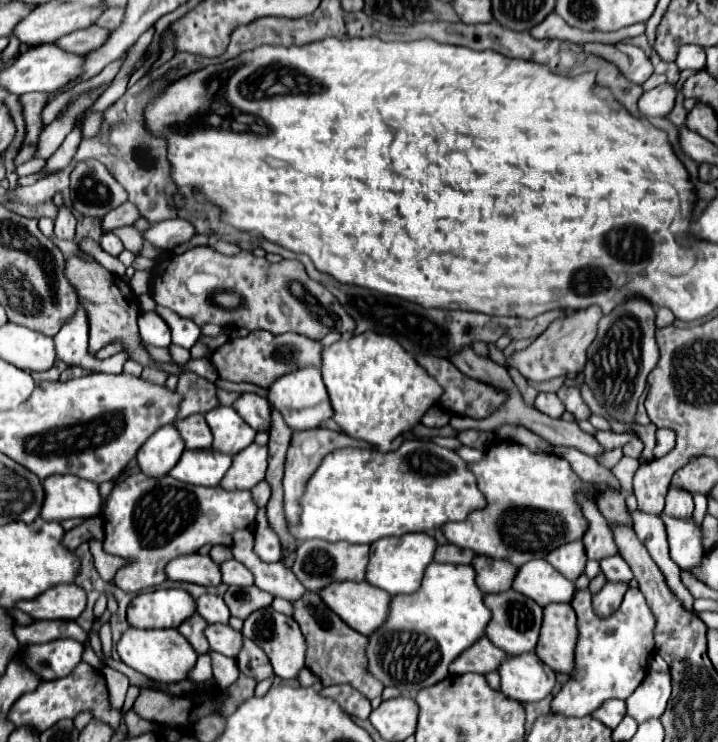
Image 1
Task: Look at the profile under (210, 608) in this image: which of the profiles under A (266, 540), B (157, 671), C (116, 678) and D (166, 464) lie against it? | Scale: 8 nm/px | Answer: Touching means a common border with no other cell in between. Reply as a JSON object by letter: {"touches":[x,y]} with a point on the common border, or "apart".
{"A":"apart","B":"apart","C":"apart","D":"apart"}

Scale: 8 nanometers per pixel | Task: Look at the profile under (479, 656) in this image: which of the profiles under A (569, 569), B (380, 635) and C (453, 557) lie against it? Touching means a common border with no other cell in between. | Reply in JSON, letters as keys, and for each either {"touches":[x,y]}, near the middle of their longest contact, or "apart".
{"A":"apart","B":{"touches":[462,653]},"C":"apart"}

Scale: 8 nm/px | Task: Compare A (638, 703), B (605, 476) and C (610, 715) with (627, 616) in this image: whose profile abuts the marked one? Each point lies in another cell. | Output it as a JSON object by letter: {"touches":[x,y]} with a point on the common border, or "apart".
{"A":{"touches":[637,686]},"B":"apart","C":{"touches":[609,699]}}

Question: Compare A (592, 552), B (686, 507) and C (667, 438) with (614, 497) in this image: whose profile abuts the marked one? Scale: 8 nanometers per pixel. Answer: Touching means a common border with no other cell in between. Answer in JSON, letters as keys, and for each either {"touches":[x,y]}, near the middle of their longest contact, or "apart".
{"A":{"touches":[601,512]},"B":"apart","C":"apart"}

